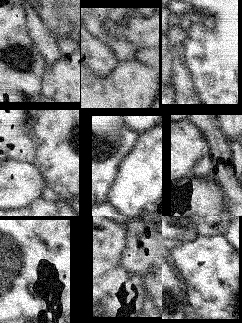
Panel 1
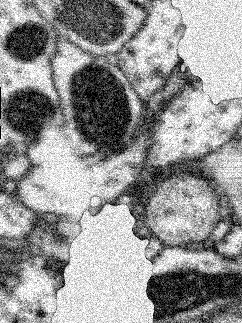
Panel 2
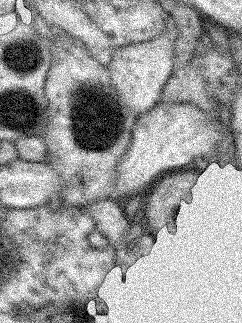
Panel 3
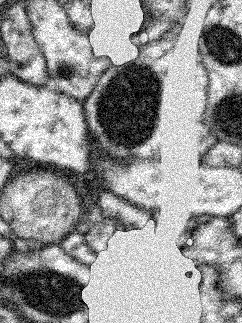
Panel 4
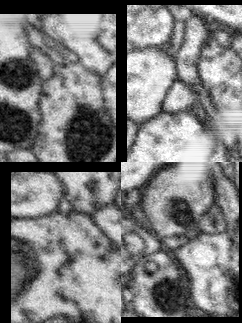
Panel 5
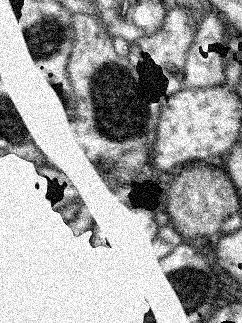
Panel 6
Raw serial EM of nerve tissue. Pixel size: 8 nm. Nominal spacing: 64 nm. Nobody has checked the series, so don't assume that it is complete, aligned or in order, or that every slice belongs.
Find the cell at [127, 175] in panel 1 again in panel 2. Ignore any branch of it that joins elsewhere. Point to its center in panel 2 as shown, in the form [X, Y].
[198, 123]

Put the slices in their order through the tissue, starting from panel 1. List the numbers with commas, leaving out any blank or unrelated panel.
1, 5, 3, 6, 4, 2

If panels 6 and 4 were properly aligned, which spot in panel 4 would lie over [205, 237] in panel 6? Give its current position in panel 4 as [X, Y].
[31, 241]

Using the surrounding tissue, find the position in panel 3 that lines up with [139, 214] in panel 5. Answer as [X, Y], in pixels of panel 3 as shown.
[142, 221]

